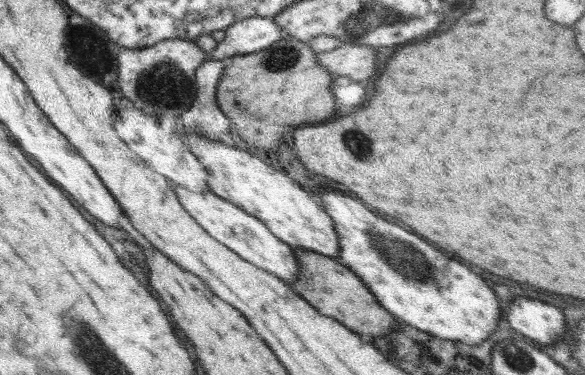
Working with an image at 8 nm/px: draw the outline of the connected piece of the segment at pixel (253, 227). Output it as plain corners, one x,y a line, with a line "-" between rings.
172,183
174,192
181,205
188,211
193,219
203,226
203,229
217,239
219,243
225,245
231,250
235,250
245,261
263,268
271,275
277,276
288,285
298,279
300,267
294,255
294,248
281,241
272,231
254,215
243,211
240,207
234,206
233,203
215,195
213,192
201,193
191,191
182,185

